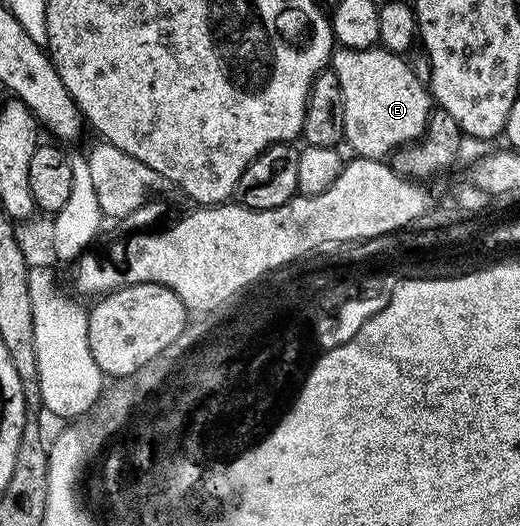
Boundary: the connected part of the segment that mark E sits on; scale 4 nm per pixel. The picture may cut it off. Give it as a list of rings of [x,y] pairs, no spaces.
[[[375,46],[373,48],[365,48],[364,50],[352,50],[351,48],[339,47],[332,56],[332,71],[336,74],[336,78],[340,78],[340,94],[344,94],[344,138],[348,142],[352,142],[356,154],[363,160],[382,160],[389,157],[395,150],[403,145],[413,144],[421,139],[425,134],[425,130],[431,127],[430,121],[430,104],[432,108],[432,97],[427,81],[417,77],[411,68],[411,61],[405,55],[397,52],[390,52],[383,46]]]

